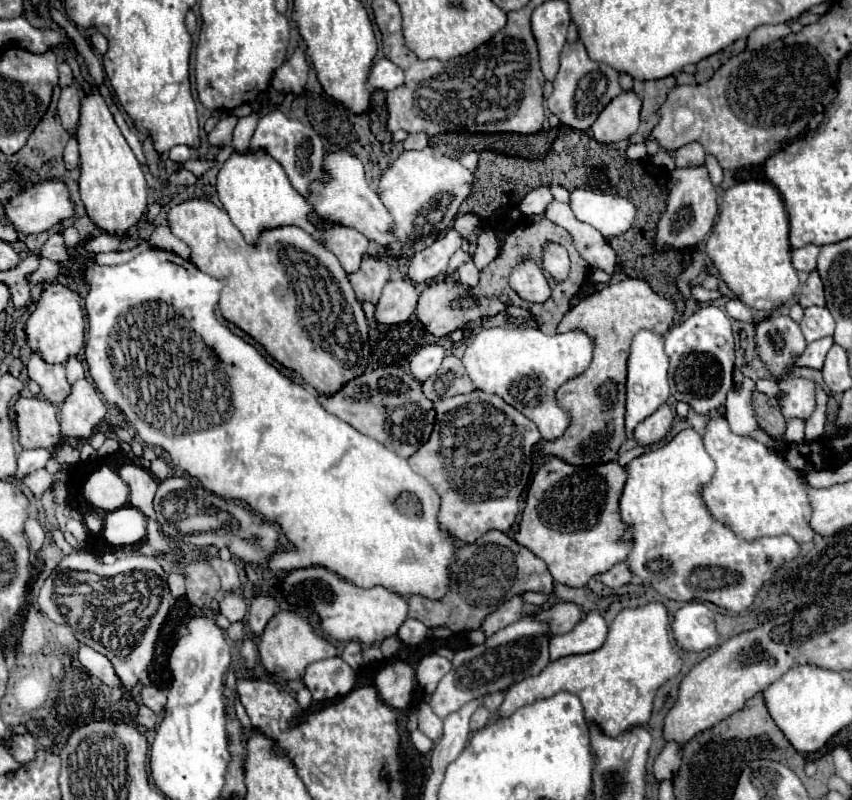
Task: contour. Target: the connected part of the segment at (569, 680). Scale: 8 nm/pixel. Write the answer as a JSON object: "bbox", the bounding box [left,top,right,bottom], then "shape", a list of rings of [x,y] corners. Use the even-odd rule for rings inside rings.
{"bbox":[498,603,682,737],"shape":[[[648,603],[644,607],[624,609],[616,615],[598,651],[562,657],[548,663],[538,677],[526,677],[512,685],[506,693],[506,701],[498,707],[498,717],[512,715],[518,707],[548,699],[558,691],[568,691],[580,697],[588,723],[596,723],[604,735],[618,737],[630,727],[648,723],[658,687],[674,677],[680,667],[682,659],[670,637],[666,607],[662,603]]]}

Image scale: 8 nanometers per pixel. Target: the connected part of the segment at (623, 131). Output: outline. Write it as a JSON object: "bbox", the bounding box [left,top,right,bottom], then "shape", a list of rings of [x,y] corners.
{"bbox":[590,93,640,143],"shape":[[[620,93],[610,105],[600,113],[596,123],[590,127],[592,135],[598,143],[618,143],[636,133],[640,125],[640,99],[636,93]]]}

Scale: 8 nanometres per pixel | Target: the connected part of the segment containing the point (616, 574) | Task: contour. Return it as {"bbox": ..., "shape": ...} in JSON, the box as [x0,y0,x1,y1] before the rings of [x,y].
{"bbox":[600,561,632,589],"shape":[[[626,561],[616,563],[610,571],[606,571],[606,573],[600,575],[600,581],[602,581],[606,587],[610,587],[610,589],[618,589],[618,587],[626,585],[630,579],[632,579],[632,573],[630,573]]]}

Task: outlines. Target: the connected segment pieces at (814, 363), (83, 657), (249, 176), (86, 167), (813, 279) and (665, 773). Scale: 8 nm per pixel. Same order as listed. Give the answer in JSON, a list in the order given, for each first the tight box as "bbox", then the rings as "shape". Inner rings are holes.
[{"bbox":[794,337,832,369],"shape":[[[824,337],[824,339],[818,339],[814,343],[808,343],[804,353],[794,361],[794,367],[810,367],[810,369],[820,369],[824,359],[826,359],[826,353],[828,349],[832,347],[832,337]]]},{"bbox":[78,645,120,689],"shape":[[[82,645],[82,647],[78,649],[78,661],[80,661],[80,665],[82,665],[88,673],[92,673],[94,677],[98,677],[98,679],[100,679],[102,683],[106,683],[108,687],[116,687],[116,689],[120,687],[120,681],[118,681],[118,677],[116,677],[116,673],[114,673],[114,667],[112,667],[110,661],[108,661],[104,655],[100,655],[98,651]]]},{"bbox":[216,149,316,243],"shape":[[[248,149],[246,153],[232,153],[216,175],[216,191],[232,223],[240,229],[240,233],[248,243],[254,243],[260,231],[282,225],[296,225],[312,233],[316,231],[316,227],[308,221],[308,213],[312,211],[312,207],[290,185],[282,165],[276,159],[272,159],[264,149],[258,151]],[[232,171],[238,173],[234,173],[232,177]]]},{"bbox":[76,87,146,235],"shape":[[[90,87],[80,103],[80,123],[76,131],[80,147],[80,197],[88,217],[100,229],[122,235],[130,227],[136,227],[146,213],[146,179],[98,87]]]},{"bbox":[798,271,824,307],"shape":[[[812,271],[810,277],[806,279],[806,283],[800,287],[798,303],[802,307],[810,307],[810,305],[824,307],[824,287],[822,287],[822,279],[820,279],[818,271]]]},{"bbox":[654,743,680,781],"shape":[[[666,743],[666,747],[662,749],[662,753],[658,755],[658,759],[654,761],[654,777],[656,781],[664,781],[664,779],[672,779],[674,771],[678,771],[680,767],[680,745],[678,743]]]}]

